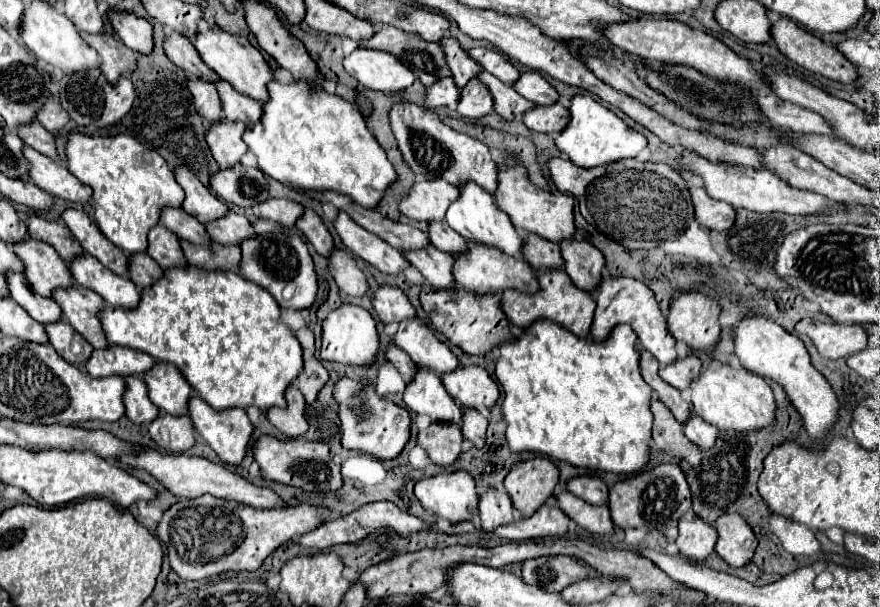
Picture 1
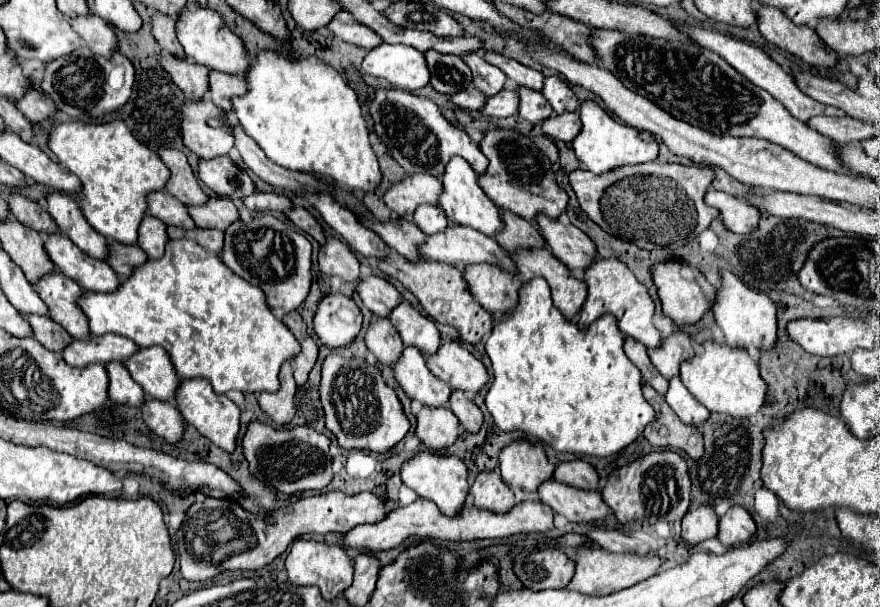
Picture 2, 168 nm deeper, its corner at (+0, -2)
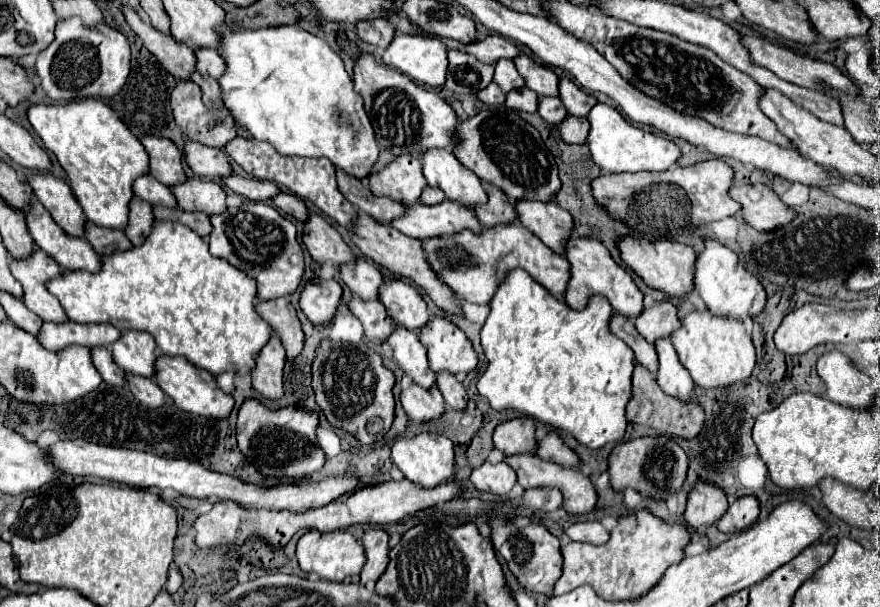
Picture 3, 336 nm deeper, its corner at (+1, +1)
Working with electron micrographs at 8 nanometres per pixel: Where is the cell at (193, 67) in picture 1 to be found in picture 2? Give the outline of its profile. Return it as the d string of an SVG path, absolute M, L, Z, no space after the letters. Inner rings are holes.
M155 12L151 16L151 34L155 36L155 40L159 42L159 46L163 50L167 50L169 54L173 56L181 56L183 48L175 36L175 20L167 14L161 14L161 12Z

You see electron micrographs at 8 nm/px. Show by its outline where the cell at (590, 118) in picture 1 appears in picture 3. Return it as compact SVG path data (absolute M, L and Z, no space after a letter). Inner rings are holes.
M596 103L590 113L590 133L586 139L586 145L590 149L590 155L594 157L596 165L604 173L622 173L622 171L664 171L676 163L680 157L680 149L666 137L654 135L650 131L644 131L632 123L628 123L614 107Z

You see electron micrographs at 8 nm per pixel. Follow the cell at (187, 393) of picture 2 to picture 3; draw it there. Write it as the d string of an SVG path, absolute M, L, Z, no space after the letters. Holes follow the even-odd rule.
M158 355L156 361L156 381L158 387L174 399L174 405L178 405L178 409L200 415L200 417L210 417L210 419L228 419L232 409L234 409L234 397L226 395L218 385L216 385L216 377L212 373L206 373L204 369L196 369L194 365L186 363L184 357L166 357L166 355Z

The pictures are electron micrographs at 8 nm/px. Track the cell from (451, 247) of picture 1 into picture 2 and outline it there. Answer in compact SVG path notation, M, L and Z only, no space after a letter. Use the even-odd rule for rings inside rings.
M421 204L421 206L415 210L413 220L415 220L415 224L419 224L419 228L421 228L425 234L441 232L441 230L447 228L447 224L449 224L447 218L445 218L443 208L431 206L431 204Z

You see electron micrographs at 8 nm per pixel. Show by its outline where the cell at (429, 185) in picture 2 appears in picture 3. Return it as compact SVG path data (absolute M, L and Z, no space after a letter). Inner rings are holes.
M400 155L380 173L370 175L370 191L374 195L394 197L394 201L402 201L402 205L414 205L424 189L422 163L410 155Z

